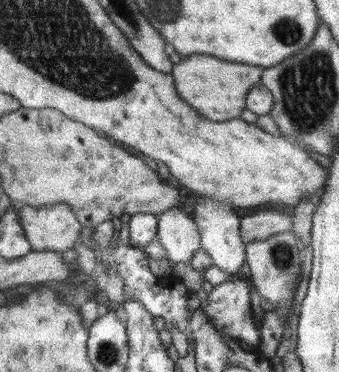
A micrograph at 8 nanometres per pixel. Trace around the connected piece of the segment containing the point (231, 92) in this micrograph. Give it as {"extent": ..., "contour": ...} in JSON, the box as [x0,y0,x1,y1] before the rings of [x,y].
{"extent":[171,55,262,122],"contour":[[[189,55],[172,65],[171,76],[179,98],[201,116],[215,122],[237,118],[245,109],[247,92],[260,82],[262,68],[221,60],[209,55]]]}

